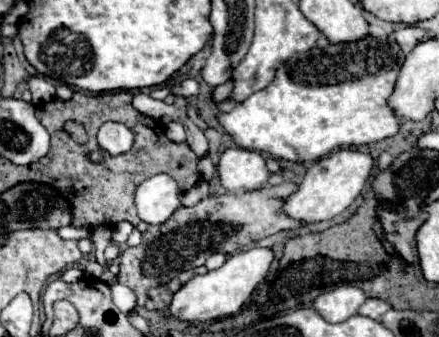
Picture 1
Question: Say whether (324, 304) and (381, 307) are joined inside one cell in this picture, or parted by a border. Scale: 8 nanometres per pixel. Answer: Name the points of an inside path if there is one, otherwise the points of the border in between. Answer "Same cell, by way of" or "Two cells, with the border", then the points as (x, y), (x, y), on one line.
Two cells, with the border (358, 314), (359, 307), (361, 307), (361, 305), (363, 305), (363, 303), (368, 298)

